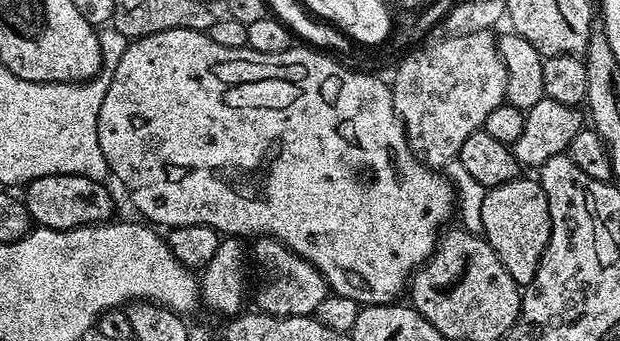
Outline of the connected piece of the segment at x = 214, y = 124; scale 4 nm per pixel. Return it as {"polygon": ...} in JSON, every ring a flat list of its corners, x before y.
{"polygon":[[170,29,154,33,148,37,137,37,130,42,125,55,121,58,121,63,113,71,112,83,105,93,105,99,101,103,101,111,97,115,97,139,101,143,101,155,105,155,108,170,116,177,121,184,127,188,127,193,131,196,133,204,139,208,138,216,146,219,155,227,174,227,177,225,207,225,220,235,234,235,240,239,256,239,260,237,276,237,283,245,288,245,297,255,301,255,317,271,321,271,324,282,329,286,332,294,348,297,359,302,360,306,365,305,390,305,396,300,399,292,408,288,411,274,416,269,427,264,435,251,435,246,439,244,439,238,444,232,447,220,451,217,451,212,455,209,455,189,442,177,442,172,436,171,432,166,424,163,420,158,412,153,407,146,407,132,403,129,403,120,397,115,395,104,391,98,391,85,383,82,381,78,374,77,371,73,358,73,355,69,346,69,339,61,334,61,334,56,312,47,292,47,289,51,278,53,277,55,265,56,263,53,252,53,250,49,226,49,220,47,218,43,213,43,213,39,207,37,206,32,198,29]]}

